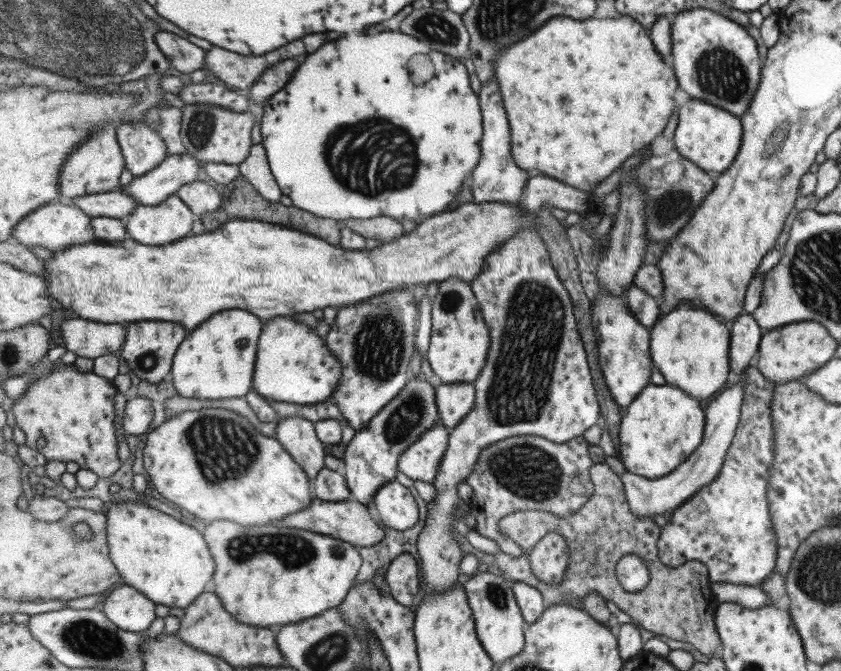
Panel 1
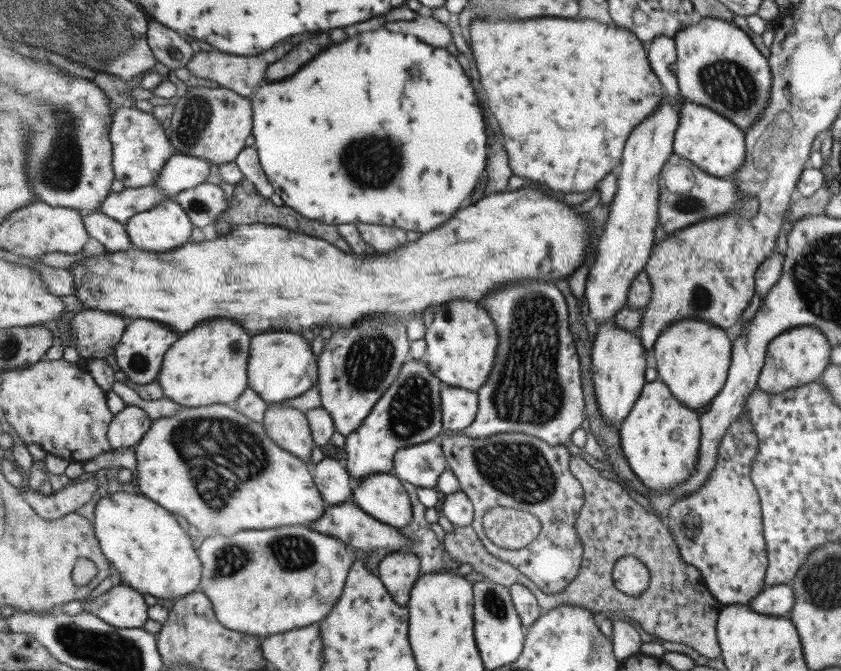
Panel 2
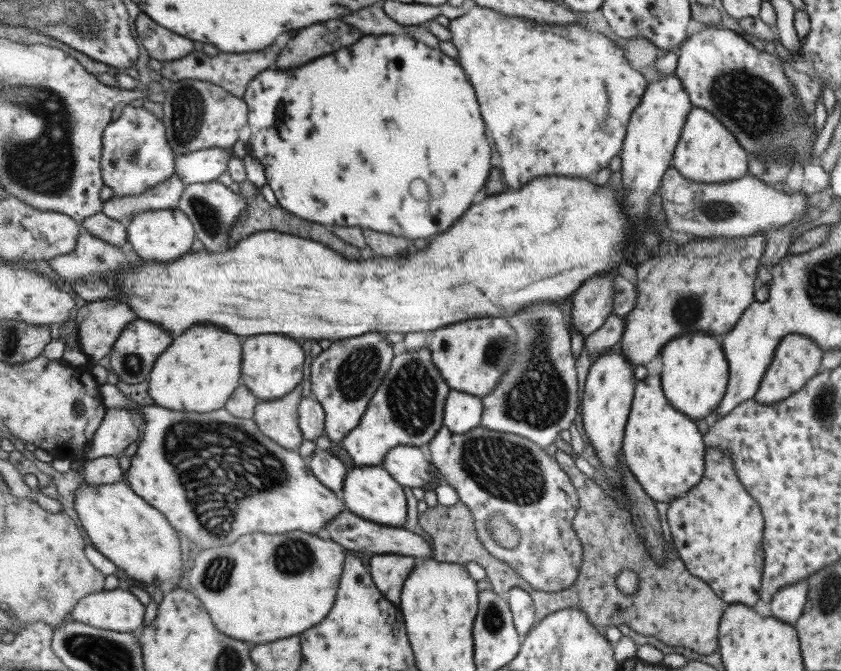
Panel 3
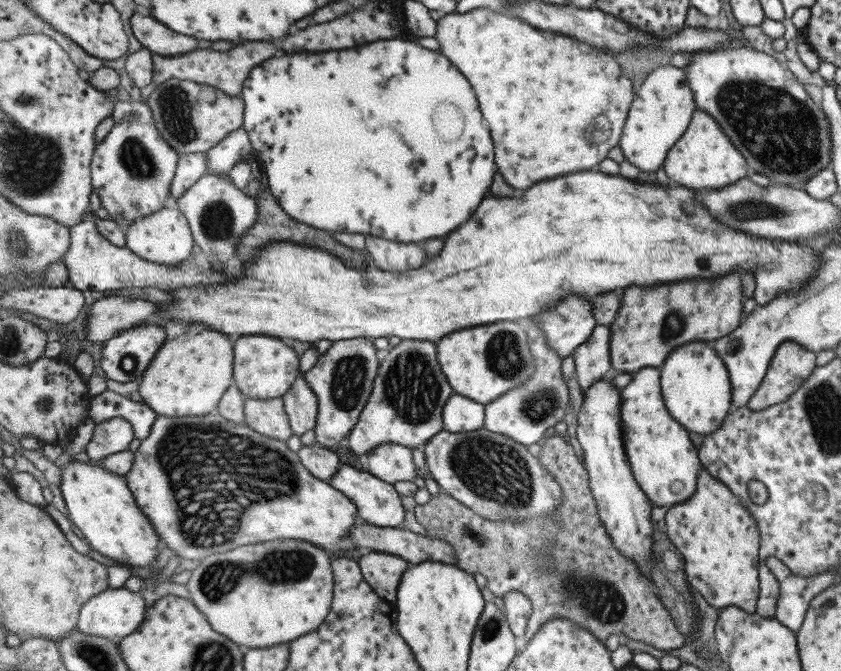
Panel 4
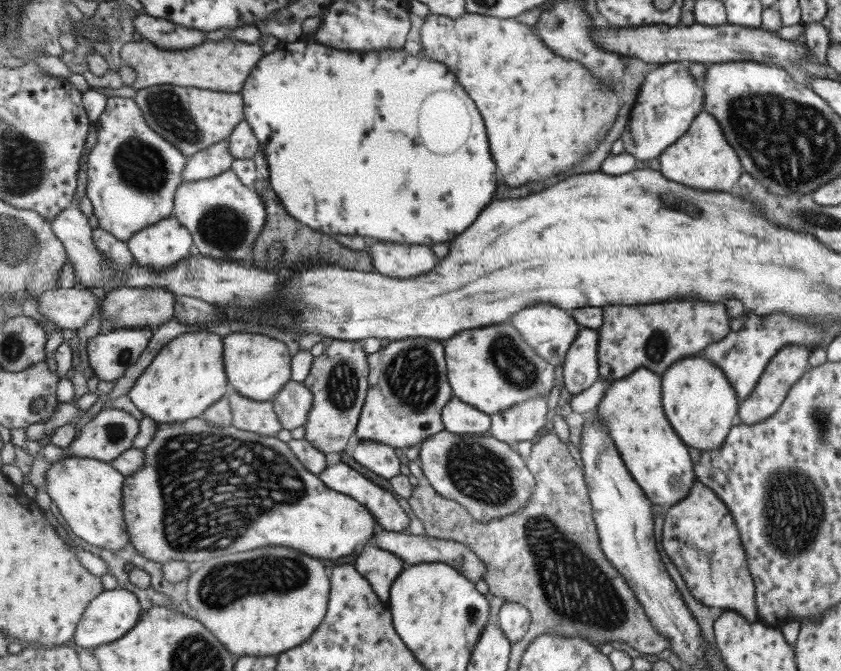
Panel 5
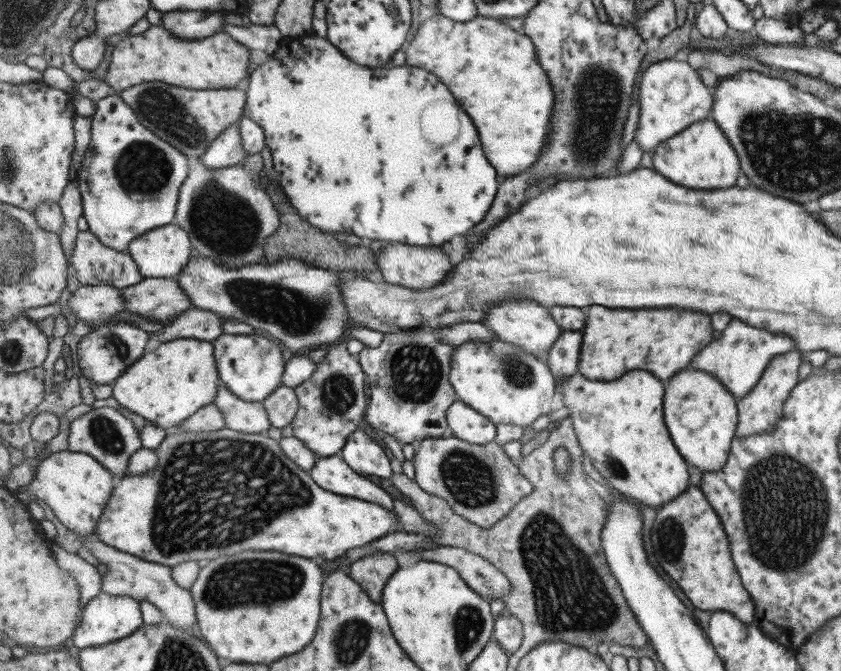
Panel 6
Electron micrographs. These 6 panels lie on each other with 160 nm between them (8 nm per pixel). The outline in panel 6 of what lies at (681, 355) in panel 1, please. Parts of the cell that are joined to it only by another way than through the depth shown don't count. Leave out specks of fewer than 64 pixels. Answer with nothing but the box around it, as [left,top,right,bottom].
[666,367,738,472]

